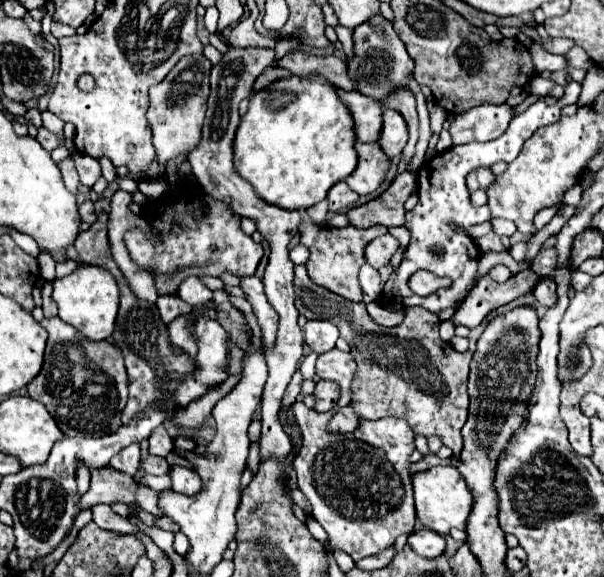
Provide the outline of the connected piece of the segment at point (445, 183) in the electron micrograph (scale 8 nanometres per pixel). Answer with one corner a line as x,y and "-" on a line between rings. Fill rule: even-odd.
569,82
565,86
565,94
561,96
561,106
547,106
545,100
537,100
535,104
531,104
523,114
515,116
509,124
509,128
497,138
497,140
489,140
489,142
469,142
463,146
453,146
445,152
439,152
437,156
433,156
429,162
425,162
419,168
419,176
417,176
417,184
419,184
419,202
413,210
405,212
405,228
411,232
411,242
403,254
403,260
399,264
397,270
391,272
391,276
385,282
383,300
373,300
367,304
367,312
369,316
381,324
381,326
397,326
403,322
403,312
395,310
395,304
401,304
405,308
411,306
423,306
425,310
439,314
445,308
457,308
465,296
469,294
473,280
477,278
477,268
479,268
479,258
481,258
481,250
475,244
475,240
469,236
469,226
479,224
489,220
489,208
481,206
481,208
473,208
469,204
469,194
465,188
465,178
469,172
477,170
477,168
489,168
495,162
505,160
507,164
517,158
523,142
539,128
539,126
547,126
559,120
561,116
561,108
567,104
575,104
581,92
581,84
577,82
-
451,224
457,224
457,230
451,228
-
443,250
443,252
437,252
-
417,270
429,270
435,276
445,276
451,278
451,286
447,288
439,288
437,292
433,292
431,296
417,296
409,286
407,280
413,272

